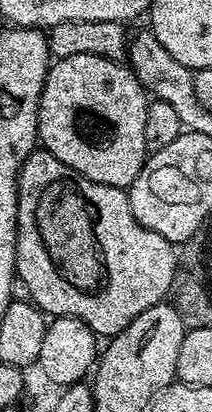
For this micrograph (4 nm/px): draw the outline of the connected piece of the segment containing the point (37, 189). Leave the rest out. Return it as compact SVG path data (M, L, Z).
M43 150L32 152L26 158L18 178L16 274L19 283L24 283L25 290L29 292L27 295L30 297L31 303L35 304L41 312L52 318L58 316L78 318L82 322L86 322L86 326L90 326L90 330L95 332L97 337L100 338L117 336L119 332L126 330L126 326L130 326L130 322L134 322L134 318L138 318L138 314L142 314L142 310L150 310L150 306L161 303L171 293L174 274L178 270L176 252L177 249L174 245L166 238L162 238L162 234L154 234L154 230L146 230L146 226L138 223L130 210L128 193L125 189L115 188L114 186L102 186L98 182L90 182L82 174L70 170L70 166L58 162L58 158L54 158L54 154Z

